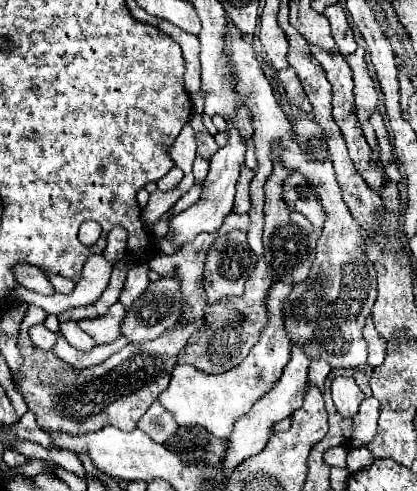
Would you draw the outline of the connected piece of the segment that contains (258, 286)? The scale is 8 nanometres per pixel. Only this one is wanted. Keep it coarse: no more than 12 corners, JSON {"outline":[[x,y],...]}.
{"outline":[[261,257],[241,297],[205,307],[177,363],[239,365],[267,323],[273,277]]}

